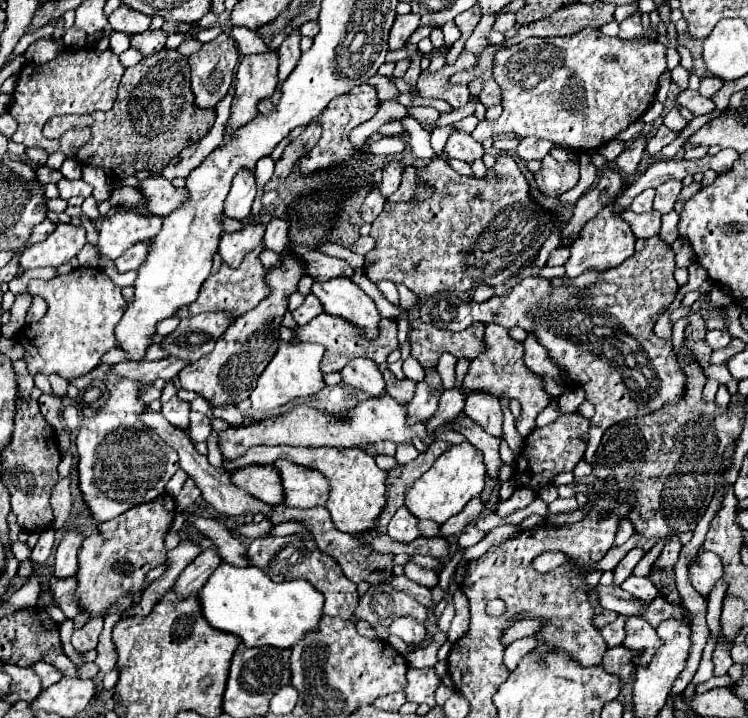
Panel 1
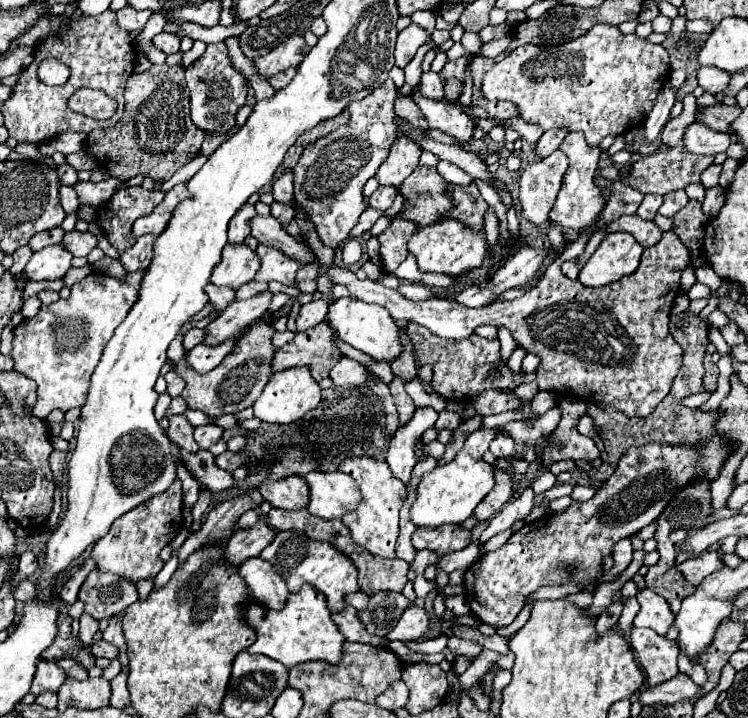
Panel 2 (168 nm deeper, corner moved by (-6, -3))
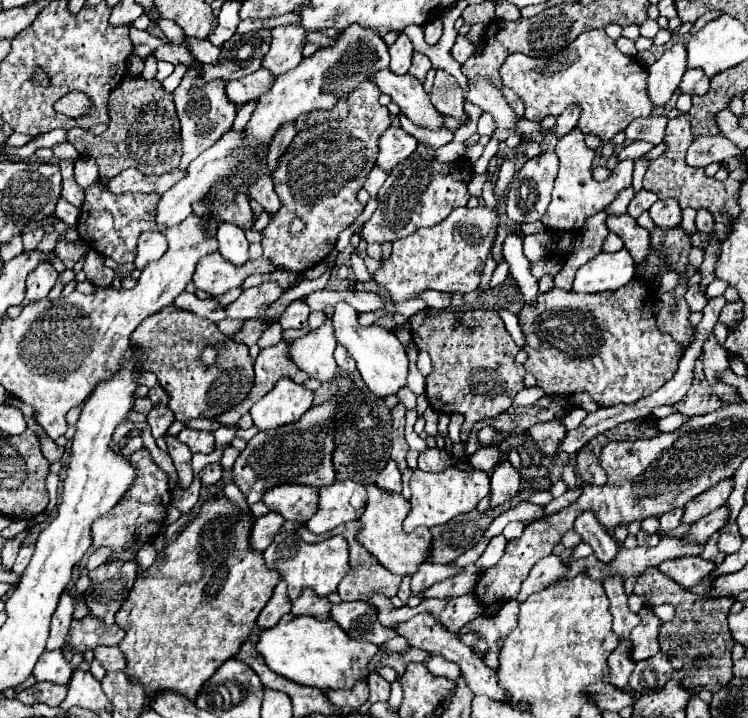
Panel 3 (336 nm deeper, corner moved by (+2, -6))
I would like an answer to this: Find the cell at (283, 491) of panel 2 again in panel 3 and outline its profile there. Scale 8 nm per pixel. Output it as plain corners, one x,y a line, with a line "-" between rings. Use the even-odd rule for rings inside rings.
283,484
265,492
263,502
271,512
281,514
285,520
305,524
317,506
317,488
299,486
299,484

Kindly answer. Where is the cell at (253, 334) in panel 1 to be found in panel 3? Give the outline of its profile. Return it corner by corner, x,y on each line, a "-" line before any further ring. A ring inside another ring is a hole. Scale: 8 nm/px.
167,306
159,312
155,312
153,316
145,318
135,332
131,334
131,344
135,344
135,348
143,348
143,370
145,372
153,372
159,380
159,384
163,386
163,390
169,396
167,406
171,408
171,412
175,414
175,418
179,422
191,420
191,418
215,418
219,414
223,414
225,410
237,406
253,388
253,360
249,356
249,348
245,348
243,344
235,344
231,340
227,340
225,334
221,334
215,323
199,318
193,312
187,310
179,310
175,306
-
207,346
219,346
219,354
215,360
215,364
211,364
211,368
207,368
200,360
202,351

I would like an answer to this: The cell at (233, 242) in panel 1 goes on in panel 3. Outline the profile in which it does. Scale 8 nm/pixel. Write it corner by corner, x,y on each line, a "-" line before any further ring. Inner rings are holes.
213,252
199,260
193,274
193,282
199,290
207,292
209,296
219,296
231,288
241,286
241,282
251,274
269,274
275,270
275,264
263,260
263,256
247,262
245,266
233,266
219,252

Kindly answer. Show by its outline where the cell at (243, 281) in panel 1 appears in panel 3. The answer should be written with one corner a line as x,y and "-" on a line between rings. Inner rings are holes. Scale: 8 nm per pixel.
365,80
347,96
349,116
345,120
305,128
279,156
271,176
281,208
263,230
263,256
275,266
305,272
323,262
335,248
339,234
363,212
365,206
357,200
357,192
377,160
379,136
391,126
389,112
379,104
379,96
379,88
-
291,230
299,230
299,236
293,236

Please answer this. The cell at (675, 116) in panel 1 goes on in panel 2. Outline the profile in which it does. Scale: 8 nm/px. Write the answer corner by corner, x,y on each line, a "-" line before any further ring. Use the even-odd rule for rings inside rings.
695,121
685,129
683,143
695,155
717,155
729,147
731,137
727,133
717,133
707,125

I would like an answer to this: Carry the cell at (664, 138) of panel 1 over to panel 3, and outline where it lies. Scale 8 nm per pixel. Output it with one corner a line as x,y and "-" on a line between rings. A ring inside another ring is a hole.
631,142
629,146
625,146
625,148
617,154
617,162
637,160
637,158
645,156
651,148
653,148
653,144
649,144
649,142

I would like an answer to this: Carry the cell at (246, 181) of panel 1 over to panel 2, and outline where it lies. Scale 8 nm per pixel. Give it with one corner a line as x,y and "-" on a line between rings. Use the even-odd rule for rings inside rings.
249,203
235,213
229,225
229,243
243,243
243,239
251,233
251,217
255,217
255,207

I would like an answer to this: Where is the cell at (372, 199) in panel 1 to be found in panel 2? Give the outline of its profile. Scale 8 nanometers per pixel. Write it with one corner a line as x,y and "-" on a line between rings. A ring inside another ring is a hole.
379,185
379,189
369,197
369,207
377,209
377,211
387,211
393,205
395,195
397,195
397,189

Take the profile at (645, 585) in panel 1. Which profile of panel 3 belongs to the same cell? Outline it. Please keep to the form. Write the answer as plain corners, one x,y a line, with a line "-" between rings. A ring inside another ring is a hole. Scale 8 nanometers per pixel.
643,608
639,616
641,616
641,626
633,628
629,634
633,662
647,660
659,652
659,642
657,642
657,632
661,626
659,618
649,608

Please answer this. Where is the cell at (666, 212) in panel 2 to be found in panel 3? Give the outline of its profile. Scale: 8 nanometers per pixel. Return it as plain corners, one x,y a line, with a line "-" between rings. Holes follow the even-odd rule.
657,200
649,208
649,214
659,228
675,228
681,224
681,208
675,200

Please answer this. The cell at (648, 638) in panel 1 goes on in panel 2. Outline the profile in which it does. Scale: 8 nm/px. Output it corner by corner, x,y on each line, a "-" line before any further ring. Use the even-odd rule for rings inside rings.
633,627
631,649
637,653
637,663
651,687
675,677
679,673
679,647
667,637
659,637
653,629

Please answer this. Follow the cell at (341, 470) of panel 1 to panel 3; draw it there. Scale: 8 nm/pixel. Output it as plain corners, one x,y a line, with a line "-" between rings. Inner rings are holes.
375,484
365,486
369,500
367,508
361,516
363,530
359,534
359,542
393,574
397,576
413,576
423,562
429,560
429,550
431,550
431,530
429,528
417,528
411,534
403,532
403,520
409,514
411,506
401,494
391,494
391,492
381,492

